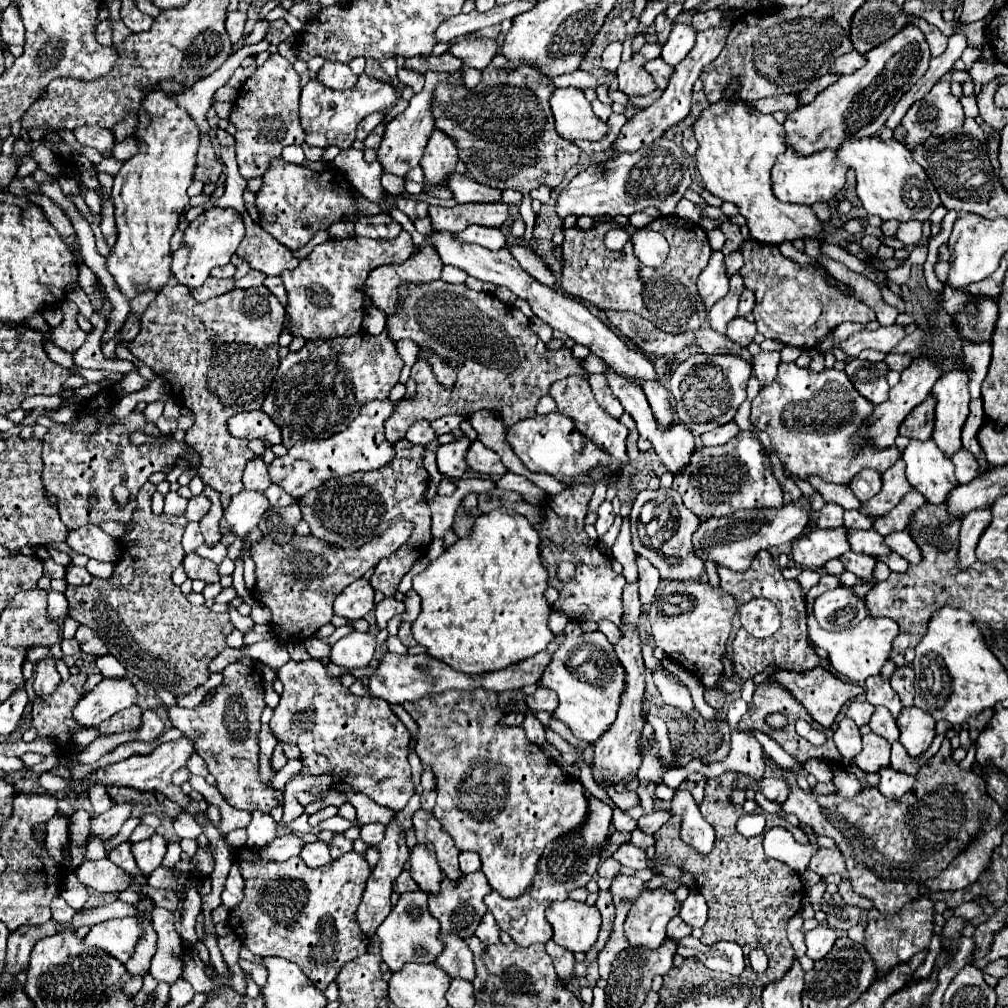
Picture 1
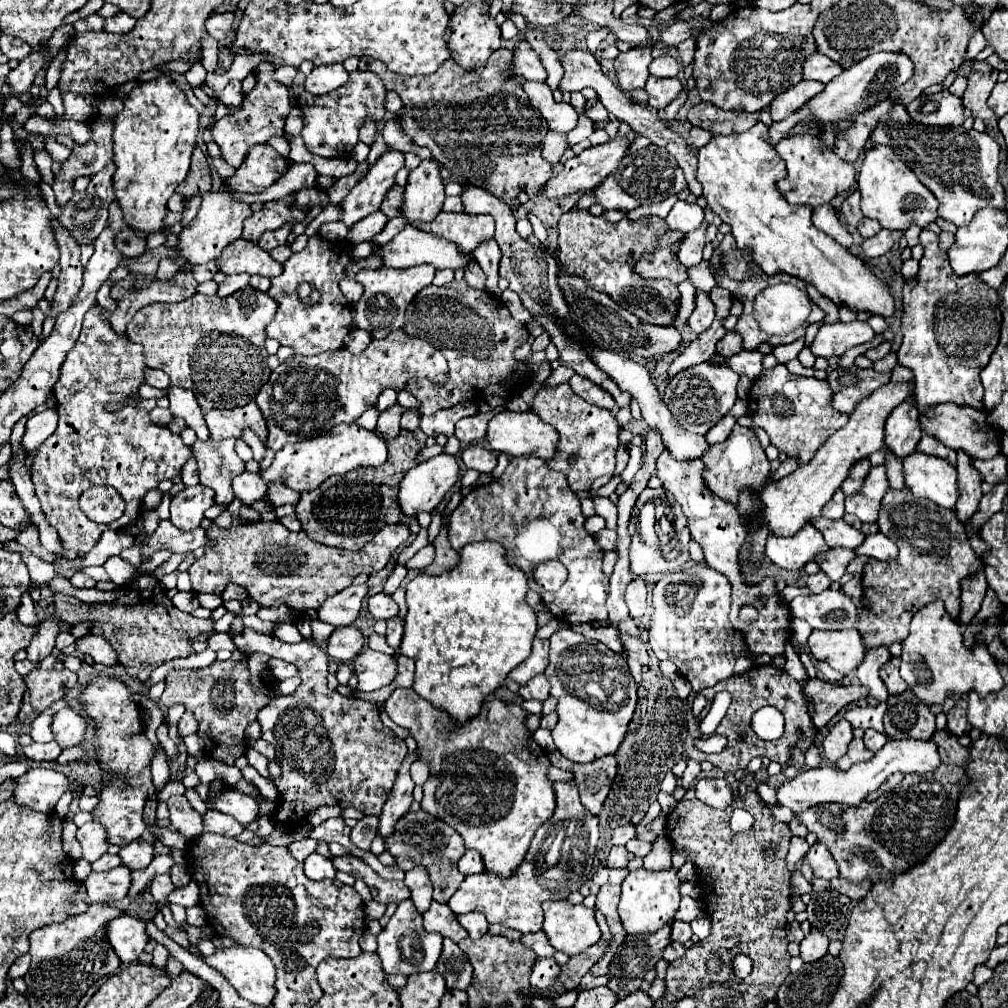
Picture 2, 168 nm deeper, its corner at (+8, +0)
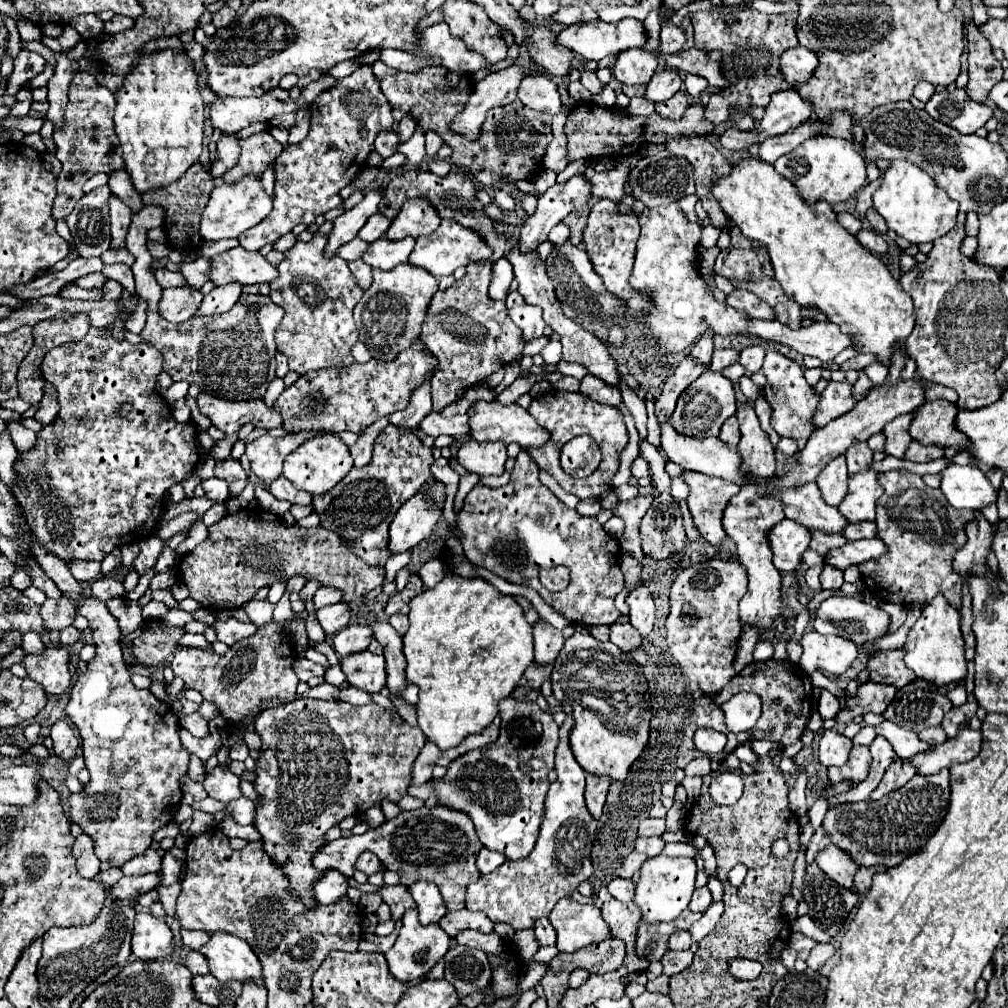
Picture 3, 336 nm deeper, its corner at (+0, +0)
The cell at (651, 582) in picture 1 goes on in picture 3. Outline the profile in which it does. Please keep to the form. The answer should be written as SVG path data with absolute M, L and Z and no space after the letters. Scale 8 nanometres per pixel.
M642 585L628 595L626 603L630 607L630 625L640 633L642 639L646 639L654 627L656 617L656 607L650 597L650 591Z

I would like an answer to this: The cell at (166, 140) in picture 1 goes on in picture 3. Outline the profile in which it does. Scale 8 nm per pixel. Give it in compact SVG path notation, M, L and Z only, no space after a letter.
M160 49L150 55L142 55L136 67L124 77L122 87L114 93L116 97L116 135L120 137L124 151L124 169L130 171L134 189L146 193L160 189L182 177L202 153L204 137L204 103L198 93L198 77L192 63L180 49Z

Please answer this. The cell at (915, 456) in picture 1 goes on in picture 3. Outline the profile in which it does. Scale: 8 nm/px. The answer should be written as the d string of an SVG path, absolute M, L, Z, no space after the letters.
M948 465L942 471L942 493L952 507L972 511L980 511L998 499L998 491L990 485L986 475L972 465Z

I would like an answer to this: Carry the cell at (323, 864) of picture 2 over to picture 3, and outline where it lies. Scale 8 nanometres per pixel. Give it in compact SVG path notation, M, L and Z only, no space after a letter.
M326 869L324 881L316 881L316 901L320 905L332 905L338 903L342 897L346 897L348 881L340 871Z

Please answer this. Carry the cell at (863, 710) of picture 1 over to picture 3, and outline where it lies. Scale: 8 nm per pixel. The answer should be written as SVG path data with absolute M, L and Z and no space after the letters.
M882 721L882 723L876 727L876 733L882 735L882 737L886 737L886 739L890 741L890 745L894 747L894 753L896 753L900 759L912 759L914 755L932 751L932 745L920 741L920 739L916 737L916 733L906 731L906 729L898 727L898 725L892 723L892 721Z

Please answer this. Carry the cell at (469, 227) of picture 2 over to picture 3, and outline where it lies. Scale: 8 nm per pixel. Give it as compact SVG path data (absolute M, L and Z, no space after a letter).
M442 219L440 227L432 235L416 239L416 245L412 249L412 255L408 257L408 263L414 267L426 269L434 277L442 277L442 275L452 275L458 267L464 267L470 261L490 259L490 255L492 251L484 245L484 241L480 241L480 237L476 237L476 233L472 233L470 229L464 229L462 225L456 225L456 221Z

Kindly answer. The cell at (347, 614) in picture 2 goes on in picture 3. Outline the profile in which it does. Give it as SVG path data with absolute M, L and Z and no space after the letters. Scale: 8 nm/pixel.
M340 601L336 605L328 605L328 607L318 609L316 617L318 617L318 623L324 629L324 633L328 637L332 637L336 631L344 629L350 623L350 609L344 601Z

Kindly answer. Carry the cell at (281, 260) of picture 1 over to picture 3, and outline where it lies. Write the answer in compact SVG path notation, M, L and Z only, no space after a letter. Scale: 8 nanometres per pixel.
M234 247L222 255L210 259L208 279L220 287L226 283L240 285L260 285L270 283L276 277L276 267L270 265L258 251L246 251L244 247Z

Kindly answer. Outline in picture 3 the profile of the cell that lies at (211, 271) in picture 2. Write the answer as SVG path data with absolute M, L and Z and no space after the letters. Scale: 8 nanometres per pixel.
M200 257L192 263L182 263L182 275L188 287L200 289L208 281L208 259Z

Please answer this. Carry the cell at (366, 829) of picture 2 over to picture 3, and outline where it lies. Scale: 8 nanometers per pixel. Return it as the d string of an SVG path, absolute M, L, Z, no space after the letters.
M364 853L364 857L358 857L358 861L356 861L356 869L362 871L362 873L366 873L370 877L370 875L378 873L382 869L382 865L380 865L380 859L376 855Z

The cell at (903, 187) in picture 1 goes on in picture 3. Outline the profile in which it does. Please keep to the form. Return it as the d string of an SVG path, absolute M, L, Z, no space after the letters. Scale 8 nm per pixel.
M892 161L882 179L884 185L874 193L874 209L884 217L888 229L892 229L898 237L920 245L944 237L956 225L958 203L950 199L944 189L936 187L934 179L924 169L908 161Z

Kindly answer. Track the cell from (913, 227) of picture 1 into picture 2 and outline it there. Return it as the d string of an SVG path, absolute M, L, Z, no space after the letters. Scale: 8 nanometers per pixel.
M882 229L878 235L874 235L874 237L870 237L870 239L866 239L866 241L862 243L862 251L864 251L864 255L866 255L868 259L880 257L880 255L884 255L886 251L890 251L892 245L902 239L902 235L904 235L902 231Z

